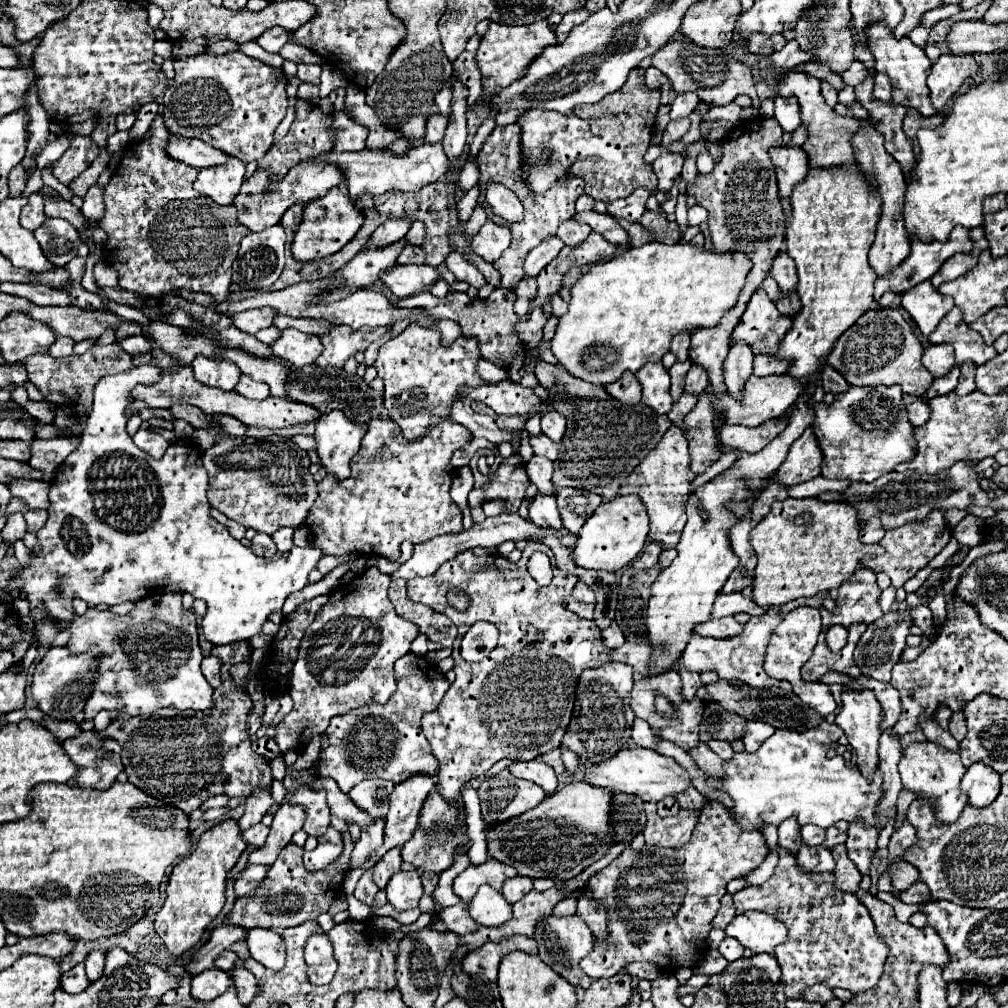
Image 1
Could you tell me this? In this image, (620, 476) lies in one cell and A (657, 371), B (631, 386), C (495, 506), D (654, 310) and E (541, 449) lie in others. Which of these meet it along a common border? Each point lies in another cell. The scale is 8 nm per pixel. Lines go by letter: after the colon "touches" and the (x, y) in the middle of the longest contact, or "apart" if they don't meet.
A: touches (652, 408)
B: touches (619, 399)
C: apart
D: touches (579, 377)
E: touches (558, 452)

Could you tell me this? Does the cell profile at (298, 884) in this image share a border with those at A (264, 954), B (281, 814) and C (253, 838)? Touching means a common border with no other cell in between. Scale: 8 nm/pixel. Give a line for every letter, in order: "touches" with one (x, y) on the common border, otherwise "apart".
A: touches (267, 929)
B: touches (279, 853)
C: apart

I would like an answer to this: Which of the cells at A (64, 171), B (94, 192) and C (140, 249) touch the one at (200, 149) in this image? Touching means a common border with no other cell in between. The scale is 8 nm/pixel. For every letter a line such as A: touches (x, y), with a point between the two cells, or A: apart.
A: apart
B: apart
C: touches (178, 159)

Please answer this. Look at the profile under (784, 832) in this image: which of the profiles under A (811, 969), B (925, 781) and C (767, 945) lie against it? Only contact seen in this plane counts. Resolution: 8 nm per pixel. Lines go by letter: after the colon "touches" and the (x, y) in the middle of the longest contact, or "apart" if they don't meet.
A: touches (786, 850)
B: apart
C: apart

